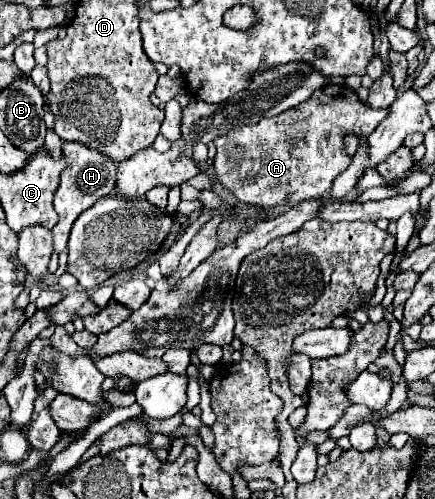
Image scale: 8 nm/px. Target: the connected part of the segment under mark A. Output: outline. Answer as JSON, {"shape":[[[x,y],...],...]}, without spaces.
{"shape":[[[322,86],[294,110],[274,118],[262,118],[258,124],[242,126],[226,138],[218,138],[216,158],[212,162],[214,178],[240,202],[254,206],[296,206],[326,194],[334,176],[344,172],[350,158],[344,152],[342,136],[350,132],[370,134],[386,110],[374,110],[358,100],[348,86]]]}

